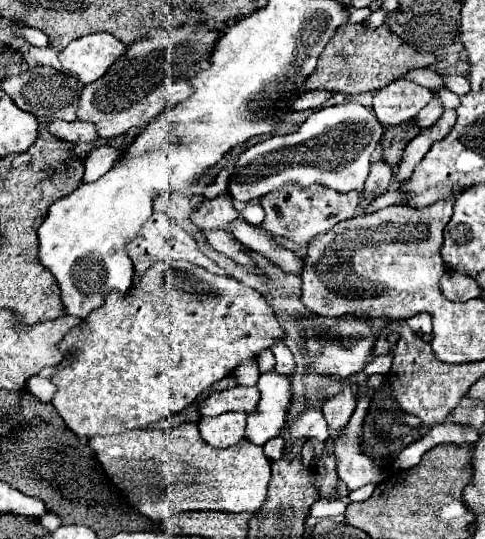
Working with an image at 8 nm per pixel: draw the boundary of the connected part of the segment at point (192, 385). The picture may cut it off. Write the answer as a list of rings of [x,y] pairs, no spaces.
[[[157,261],[155,265],[151,265],[139,281],[135,281],[135,285],[129,289],[129,293],[125,293],[121,297],[121,293],[113,291],[113,293],[107,293],[105,295],[105,301],[99,309],[95,309],[91,313],[89,319],[83,319],[79,327],[71,329],[63,341],[57,343],[57,349],[61,353],[65,353],[69,361],[69,365],[65,367],[57,367],[55,373],[51,375],[51,381],[57,385],[57,393],[53,395],[51,399],[51,405],[57,409],[57,413],[63,417],[65,425],[77,433],[79,437],[93,437],[93,435],[119,435],[119,433],[125,433],[125,431],[131,431],[131,429],[143,429],[151,423],[157,423],[157,421],[163,421],[179,411],[183,411],[187,405],[191,405],[199,395],[201,391],[209,389],[213,383],[221,381],[223,377],[231,375],[233,369],[249,359],[257,359],[257,355],[265,349],[269,349],[273,343],[279,343],[285,339],[285,331],[281,329],[281,325],[277,323],[275,319],[275,313],[273,309],[267,305],[267,301],[251,287],[245,287],[243,283],[239,283],[237,279],[233,277],[221,277],[221,275],[213,275],[209,273],[207,269],[201,269],[189,261],[173,261],[173,263],[163,263],[163,261]]]

